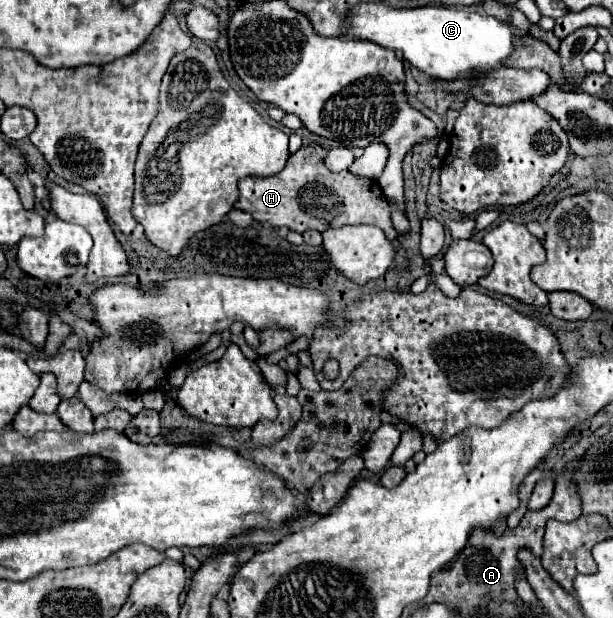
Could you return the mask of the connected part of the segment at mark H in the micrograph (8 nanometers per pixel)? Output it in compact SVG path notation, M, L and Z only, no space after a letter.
M320 145L300 147L294 155L290 155L284 171L278 175L240 179L240 199L234 207L250 213L256 221L266 221L272 227L288 227L296 233L304 233L308 229L322 233L330 227L344 225L378 225L390 241L398 239L390 219L390 205L380 191L378 181L356 177L350 171L328 171L324 165L326 153L328 149Z

